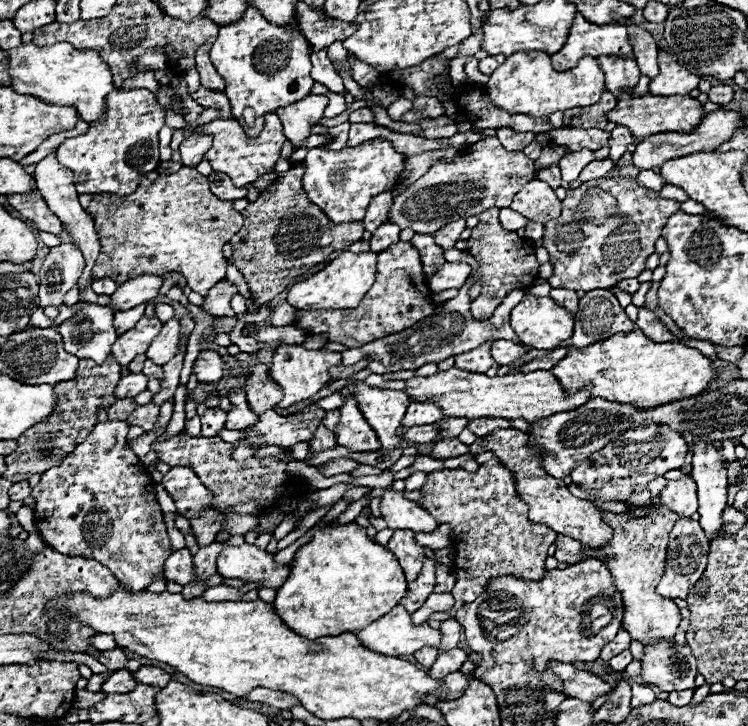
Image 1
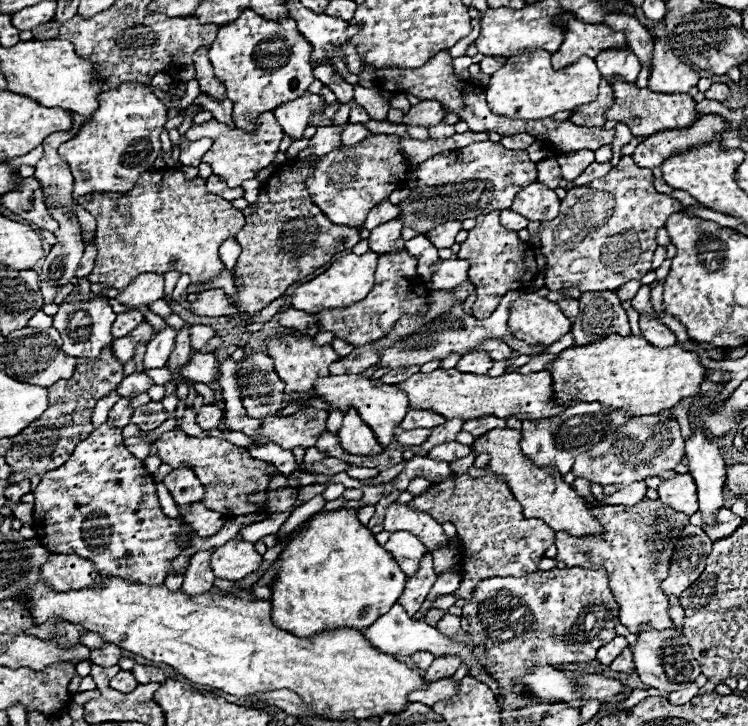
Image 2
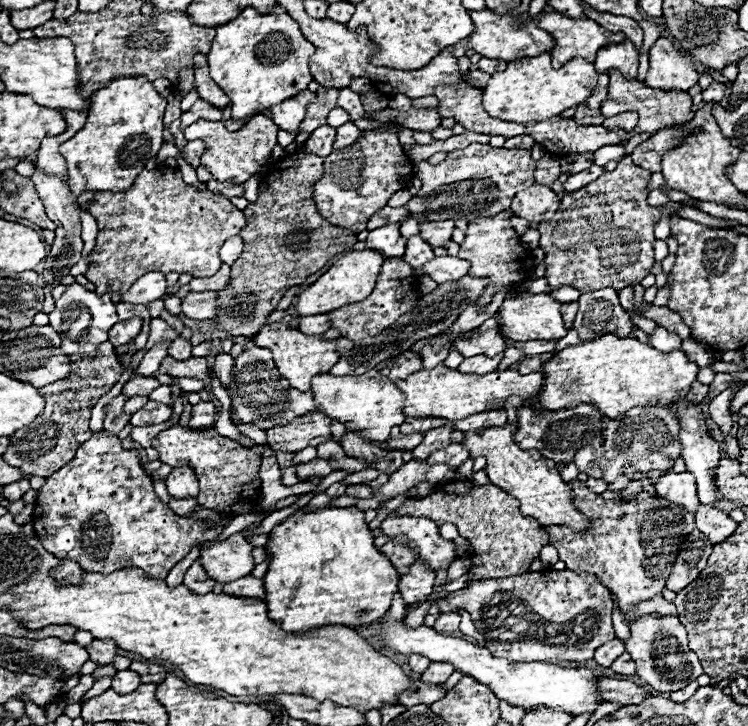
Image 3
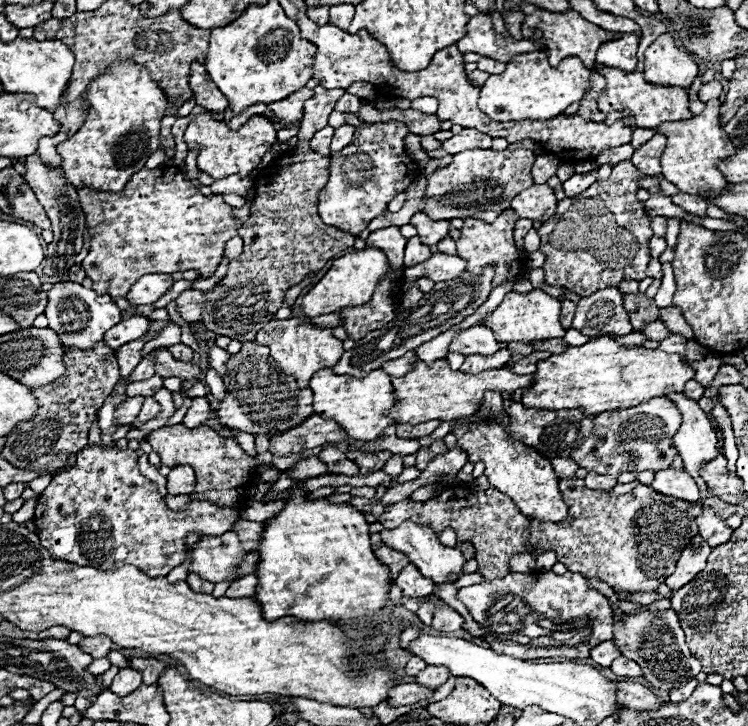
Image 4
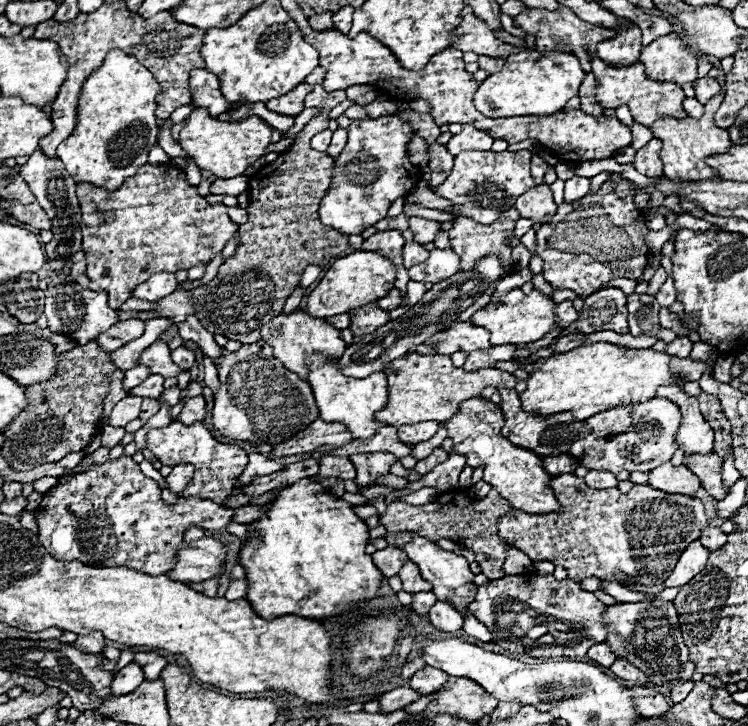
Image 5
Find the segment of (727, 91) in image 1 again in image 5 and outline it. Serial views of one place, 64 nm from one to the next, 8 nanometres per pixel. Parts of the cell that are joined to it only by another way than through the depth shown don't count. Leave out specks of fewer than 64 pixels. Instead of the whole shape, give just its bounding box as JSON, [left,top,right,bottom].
[694,76,720,104]

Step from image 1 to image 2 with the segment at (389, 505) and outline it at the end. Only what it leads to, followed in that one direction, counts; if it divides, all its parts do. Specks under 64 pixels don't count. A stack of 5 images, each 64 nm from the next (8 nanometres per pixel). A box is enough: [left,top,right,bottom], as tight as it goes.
[384,504,448,554]

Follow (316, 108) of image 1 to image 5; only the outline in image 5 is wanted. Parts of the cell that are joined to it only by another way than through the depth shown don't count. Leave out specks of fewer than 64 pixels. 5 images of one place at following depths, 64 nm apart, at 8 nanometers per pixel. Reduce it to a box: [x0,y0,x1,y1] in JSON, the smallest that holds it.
[266,84,312,116]

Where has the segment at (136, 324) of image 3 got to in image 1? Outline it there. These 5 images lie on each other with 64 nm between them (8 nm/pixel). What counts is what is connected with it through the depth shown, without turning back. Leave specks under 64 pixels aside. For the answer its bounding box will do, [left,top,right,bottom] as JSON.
[114,304,144,334]

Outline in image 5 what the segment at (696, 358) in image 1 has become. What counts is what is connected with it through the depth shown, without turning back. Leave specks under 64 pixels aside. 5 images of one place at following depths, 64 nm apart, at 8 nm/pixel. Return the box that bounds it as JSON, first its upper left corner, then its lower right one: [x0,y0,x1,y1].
[520,342,678,420]

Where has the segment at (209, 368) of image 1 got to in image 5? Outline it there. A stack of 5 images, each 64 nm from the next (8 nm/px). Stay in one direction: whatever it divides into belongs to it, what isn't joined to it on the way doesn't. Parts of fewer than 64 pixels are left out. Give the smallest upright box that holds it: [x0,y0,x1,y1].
[138,340,182,378]

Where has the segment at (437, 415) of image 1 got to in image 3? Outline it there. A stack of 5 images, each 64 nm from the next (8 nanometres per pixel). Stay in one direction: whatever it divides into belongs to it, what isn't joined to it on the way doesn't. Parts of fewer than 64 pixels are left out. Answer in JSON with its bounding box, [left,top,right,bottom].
[400,418,446,434]

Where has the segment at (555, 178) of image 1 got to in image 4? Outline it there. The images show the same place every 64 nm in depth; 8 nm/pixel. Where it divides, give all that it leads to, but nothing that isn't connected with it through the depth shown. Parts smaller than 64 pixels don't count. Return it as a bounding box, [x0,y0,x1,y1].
[532,156,558,184]

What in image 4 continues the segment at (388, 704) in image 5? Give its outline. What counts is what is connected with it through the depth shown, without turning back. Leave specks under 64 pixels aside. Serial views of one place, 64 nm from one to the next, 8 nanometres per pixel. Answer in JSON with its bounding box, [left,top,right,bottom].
[388,684,432,708]

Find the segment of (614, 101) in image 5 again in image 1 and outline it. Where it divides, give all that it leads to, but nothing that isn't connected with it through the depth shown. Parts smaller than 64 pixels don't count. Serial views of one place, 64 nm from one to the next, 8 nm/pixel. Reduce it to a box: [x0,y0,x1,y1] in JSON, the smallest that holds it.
[608,92,702,140]

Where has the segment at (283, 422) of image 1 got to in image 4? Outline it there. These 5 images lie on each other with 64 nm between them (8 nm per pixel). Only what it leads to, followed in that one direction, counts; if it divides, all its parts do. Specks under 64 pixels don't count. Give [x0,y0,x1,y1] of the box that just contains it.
[270,414,348,456]

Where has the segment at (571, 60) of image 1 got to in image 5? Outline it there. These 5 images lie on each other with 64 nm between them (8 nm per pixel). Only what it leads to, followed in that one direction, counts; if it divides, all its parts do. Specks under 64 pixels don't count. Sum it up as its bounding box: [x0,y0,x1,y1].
[514,6,616,74]

